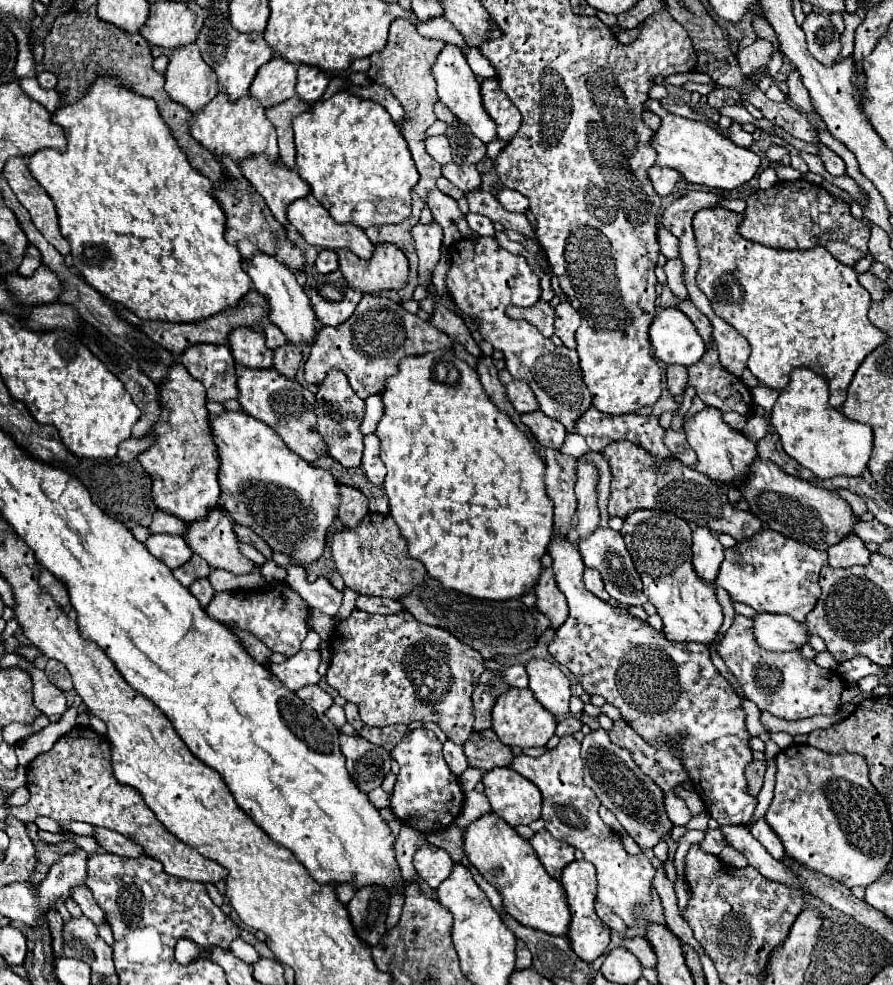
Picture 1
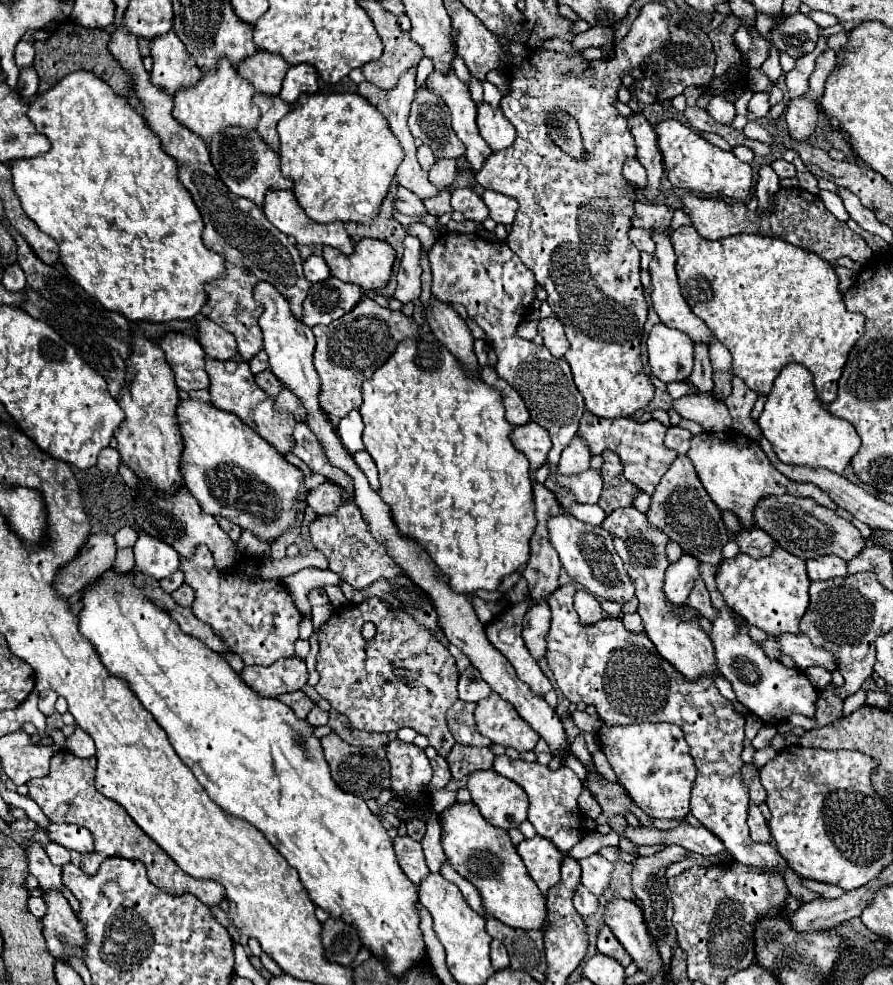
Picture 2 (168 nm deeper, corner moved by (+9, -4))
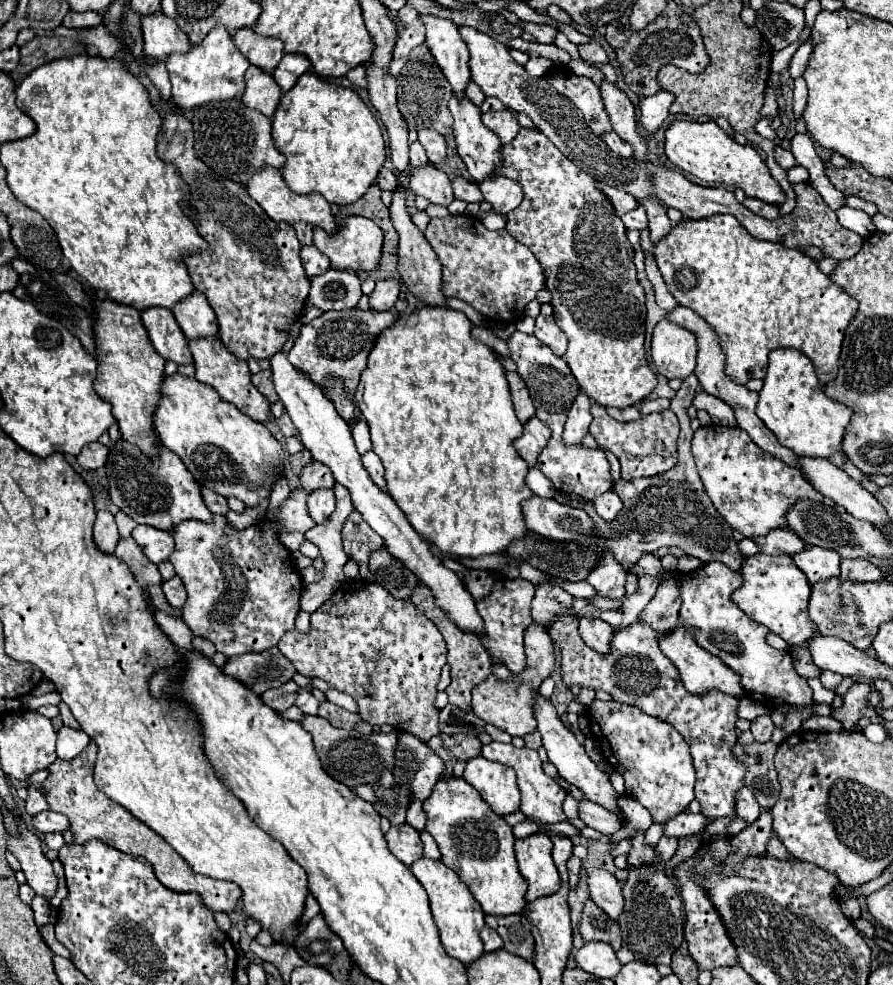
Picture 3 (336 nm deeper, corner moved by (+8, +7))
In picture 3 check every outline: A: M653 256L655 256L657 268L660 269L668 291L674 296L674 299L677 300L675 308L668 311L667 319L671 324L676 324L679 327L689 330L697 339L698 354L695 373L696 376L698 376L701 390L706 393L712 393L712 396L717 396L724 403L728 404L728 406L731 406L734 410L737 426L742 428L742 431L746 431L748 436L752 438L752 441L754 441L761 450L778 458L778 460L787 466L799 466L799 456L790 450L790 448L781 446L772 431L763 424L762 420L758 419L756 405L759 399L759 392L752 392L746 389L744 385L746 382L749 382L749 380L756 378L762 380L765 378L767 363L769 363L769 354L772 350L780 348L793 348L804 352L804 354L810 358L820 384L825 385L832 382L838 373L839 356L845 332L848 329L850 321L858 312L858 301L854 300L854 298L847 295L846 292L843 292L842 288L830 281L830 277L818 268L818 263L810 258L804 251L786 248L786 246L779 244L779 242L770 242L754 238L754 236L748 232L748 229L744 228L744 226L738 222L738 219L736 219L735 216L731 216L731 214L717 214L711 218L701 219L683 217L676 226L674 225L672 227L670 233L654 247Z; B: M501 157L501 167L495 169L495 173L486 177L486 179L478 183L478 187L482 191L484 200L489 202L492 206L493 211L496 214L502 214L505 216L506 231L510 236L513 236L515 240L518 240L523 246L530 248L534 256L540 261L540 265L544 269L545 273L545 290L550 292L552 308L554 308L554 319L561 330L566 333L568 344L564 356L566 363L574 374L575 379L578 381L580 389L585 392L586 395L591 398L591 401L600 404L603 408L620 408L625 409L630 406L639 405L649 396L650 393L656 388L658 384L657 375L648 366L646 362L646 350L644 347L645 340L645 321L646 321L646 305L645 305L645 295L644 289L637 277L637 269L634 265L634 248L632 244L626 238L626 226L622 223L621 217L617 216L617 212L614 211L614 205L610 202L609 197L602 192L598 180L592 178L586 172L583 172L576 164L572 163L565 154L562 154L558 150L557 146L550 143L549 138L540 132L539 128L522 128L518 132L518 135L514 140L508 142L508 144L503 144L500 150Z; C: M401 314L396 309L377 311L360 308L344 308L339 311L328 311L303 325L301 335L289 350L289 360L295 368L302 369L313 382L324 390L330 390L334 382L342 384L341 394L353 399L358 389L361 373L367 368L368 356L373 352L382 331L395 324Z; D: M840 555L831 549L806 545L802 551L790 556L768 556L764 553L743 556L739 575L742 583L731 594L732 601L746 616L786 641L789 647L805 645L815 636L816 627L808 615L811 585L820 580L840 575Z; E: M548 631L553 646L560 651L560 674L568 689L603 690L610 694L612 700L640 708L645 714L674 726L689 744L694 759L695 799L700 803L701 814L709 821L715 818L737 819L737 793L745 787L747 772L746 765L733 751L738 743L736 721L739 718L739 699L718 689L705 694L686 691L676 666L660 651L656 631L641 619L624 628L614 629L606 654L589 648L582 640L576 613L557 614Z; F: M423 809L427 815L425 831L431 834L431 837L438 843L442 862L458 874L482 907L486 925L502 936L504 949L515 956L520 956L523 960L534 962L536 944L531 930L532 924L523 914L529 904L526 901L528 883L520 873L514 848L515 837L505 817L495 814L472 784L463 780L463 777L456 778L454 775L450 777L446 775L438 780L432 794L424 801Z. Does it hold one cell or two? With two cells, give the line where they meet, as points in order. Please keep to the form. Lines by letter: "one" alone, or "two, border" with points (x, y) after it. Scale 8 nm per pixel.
A: two, border (677, 304), (691, 307), (715, 329), (725, 353), (723, 371), (735, 383), (743, 385)
B: two, border (493, 174), (510, 177), (522, 190), (523, 197), (519, 204), (504, 215)
C: one
D: two, border (793, 556), (793, 562), (805, 575), (810, 585)
E: one
F: two, border (522, 913), (503, 914), (485, 915)

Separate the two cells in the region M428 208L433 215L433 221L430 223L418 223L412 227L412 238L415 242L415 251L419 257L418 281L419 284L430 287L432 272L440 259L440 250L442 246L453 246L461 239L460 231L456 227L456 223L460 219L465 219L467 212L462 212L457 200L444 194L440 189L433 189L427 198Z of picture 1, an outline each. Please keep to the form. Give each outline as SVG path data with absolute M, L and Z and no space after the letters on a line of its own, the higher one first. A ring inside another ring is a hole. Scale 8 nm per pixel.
M438 188L430 192L427 203L434 222L439 223L443 229L443 246L453 246L461 239L456 223L460 219L465 219L467 212L462 212L457 200L444 194Z
M434 220L430 223L419 222L412 227L411 235L414 238L415 251L419 257L419 284L430 287L432 272L434 272L441 255L443 229Z

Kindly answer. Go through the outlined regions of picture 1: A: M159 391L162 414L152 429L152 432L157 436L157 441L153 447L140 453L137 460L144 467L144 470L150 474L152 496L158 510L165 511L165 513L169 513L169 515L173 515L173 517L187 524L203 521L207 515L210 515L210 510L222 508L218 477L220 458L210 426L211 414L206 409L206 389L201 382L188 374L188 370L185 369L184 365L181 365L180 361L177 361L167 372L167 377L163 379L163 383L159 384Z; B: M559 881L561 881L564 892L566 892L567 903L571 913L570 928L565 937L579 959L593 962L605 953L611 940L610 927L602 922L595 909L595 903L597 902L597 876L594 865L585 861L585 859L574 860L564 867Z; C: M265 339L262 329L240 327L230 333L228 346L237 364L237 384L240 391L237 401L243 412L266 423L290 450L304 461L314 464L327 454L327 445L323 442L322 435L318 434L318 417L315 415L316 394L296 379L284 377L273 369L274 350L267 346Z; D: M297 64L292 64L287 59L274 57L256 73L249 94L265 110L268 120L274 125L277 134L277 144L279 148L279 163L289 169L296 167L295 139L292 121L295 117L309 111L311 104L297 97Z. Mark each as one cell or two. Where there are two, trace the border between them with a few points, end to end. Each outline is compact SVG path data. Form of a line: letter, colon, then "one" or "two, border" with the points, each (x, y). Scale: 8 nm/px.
A: one
B: one
C: two, border (237, 364), (239, 363), (251, 368), (272, 368)
D: two, border (296, 96), (294, 95), (265, 110)

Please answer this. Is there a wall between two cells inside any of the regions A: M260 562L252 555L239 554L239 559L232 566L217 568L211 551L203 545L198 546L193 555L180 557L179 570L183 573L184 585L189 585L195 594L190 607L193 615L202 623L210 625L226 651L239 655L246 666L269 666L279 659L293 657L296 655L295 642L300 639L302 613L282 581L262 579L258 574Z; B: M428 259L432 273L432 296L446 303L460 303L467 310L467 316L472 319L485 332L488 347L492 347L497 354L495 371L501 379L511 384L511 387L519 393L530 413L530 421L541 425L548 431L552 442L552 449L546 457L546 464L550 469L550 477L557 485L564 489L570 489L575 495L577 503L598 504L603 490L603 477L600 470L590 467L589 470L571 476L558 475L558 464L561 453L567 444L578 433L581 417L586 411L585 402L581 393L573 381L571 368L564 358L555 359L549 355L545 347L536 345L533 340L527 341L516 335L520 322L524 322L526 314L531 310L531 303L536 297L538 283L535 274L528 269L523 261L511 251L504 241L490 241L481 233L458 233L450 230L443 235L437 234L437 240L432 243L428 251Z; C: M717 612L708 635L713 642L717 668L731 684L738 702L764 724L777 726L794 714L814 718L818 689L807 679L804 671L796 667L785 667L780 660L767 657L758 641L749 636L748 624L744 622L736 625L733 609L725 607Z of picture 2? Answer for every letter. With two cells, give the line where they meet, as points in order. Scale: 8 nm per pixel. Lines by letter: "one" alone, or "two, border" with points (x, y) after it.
A: one
B: one
C: one

